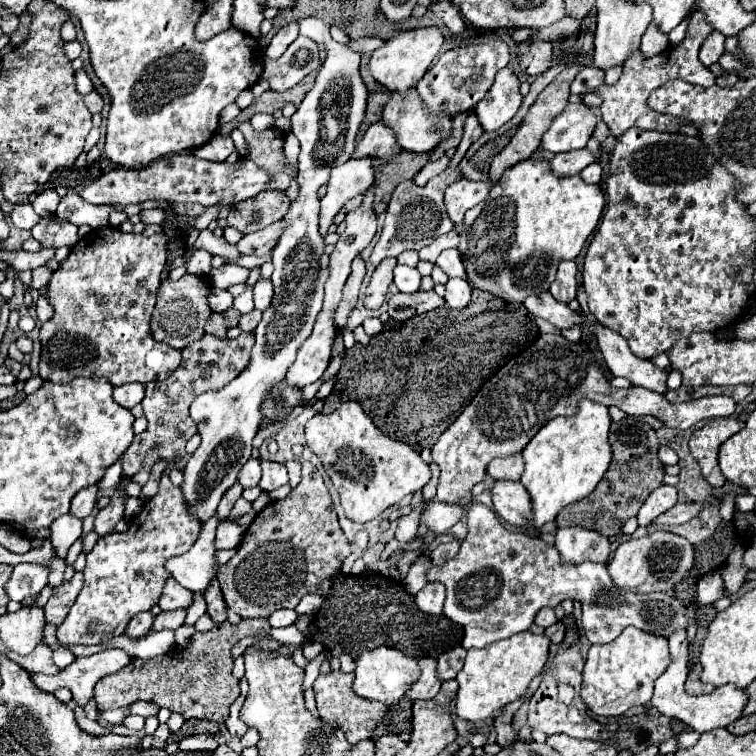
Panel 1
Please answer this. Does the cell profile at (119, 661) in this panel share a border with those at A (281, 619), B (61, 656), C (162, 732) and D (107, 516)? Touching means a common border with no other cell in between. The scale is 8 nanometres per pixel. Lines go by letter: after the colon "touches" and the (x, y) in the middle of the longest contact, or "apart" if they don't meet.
A: apart
B: touches (68, 664)
C: apart
D: apart

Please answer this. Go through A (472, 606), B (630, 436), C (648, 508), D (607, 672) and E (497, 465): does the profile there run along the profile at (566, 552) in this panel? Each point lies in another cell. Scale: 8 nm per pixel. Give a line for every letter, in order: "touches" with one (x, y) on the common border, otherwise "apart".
A: touches (576, 564)
B: touches (585, 528)
C: apart
D: apart
E: apart

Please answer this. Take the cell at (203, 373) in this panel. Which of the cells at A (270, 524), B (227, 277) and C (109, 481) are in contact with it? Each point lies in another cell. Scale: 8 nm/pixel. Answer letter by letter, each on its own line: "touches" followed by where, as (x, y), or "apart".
A: apart
B: apart
C: touches (121, 469)

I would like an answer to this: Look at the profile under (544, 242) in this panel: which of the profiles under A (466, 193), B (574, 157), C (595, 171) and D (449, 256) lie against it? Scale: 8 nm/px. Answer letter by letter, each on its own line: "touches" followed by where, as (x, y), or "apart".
A: touches (475, 205)
B: touches (559, 175)
C: touches (585, 181)
D: touches (462, 262)

